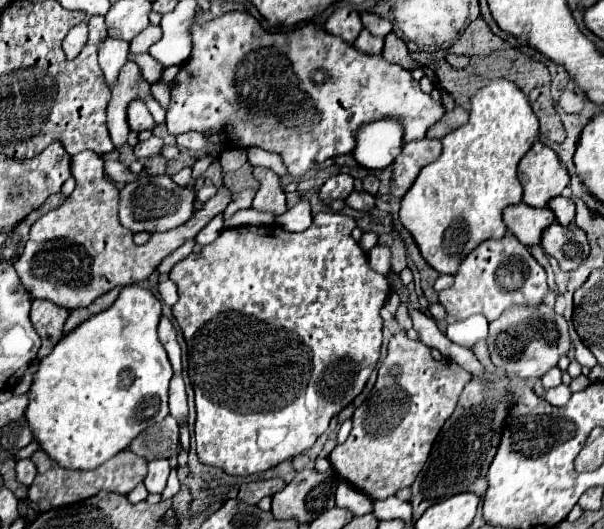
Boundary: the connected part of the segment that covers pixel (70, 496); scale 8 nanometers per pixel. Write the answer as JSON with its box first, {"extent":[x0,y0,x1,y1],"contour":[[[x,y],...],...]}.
{"extent":[29,450,147,512],"contour":[[[37,450],[31,460],[37,466],[37,478],[29,488],[29,502],[39,510],[39,512],[47,512],[51,508],[59,508],[59,506],[67,506],[73,504],[77,500],[85,500],[93,494],[97,494],[99,490],[111,490],[111,492],[119,492],[119,494],[129,494],[137,484],[141,484],[145,480],[145,472],[147,472],[147,460],[133,454],[131,450],[123,450],[117,456],[113,456],[111,460],[107,460],[105,464],[101,464],[95,470],[63,470],[59,468],[43,450]]]}

